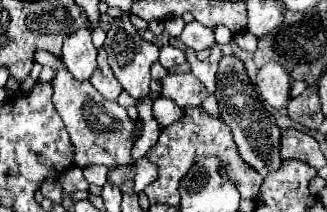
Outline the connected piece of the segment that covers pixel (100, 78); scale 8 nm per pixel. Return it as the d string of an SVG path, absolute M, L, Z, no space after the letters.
M99 49L97 61L99 61L99 67L91 77L91 83L103 97L107 97L109 101L115 101L119 97L119 93L121 93L121 85L119 85L119 81L115 79L115 75L111 73L111 69L107 65L105 49Z

